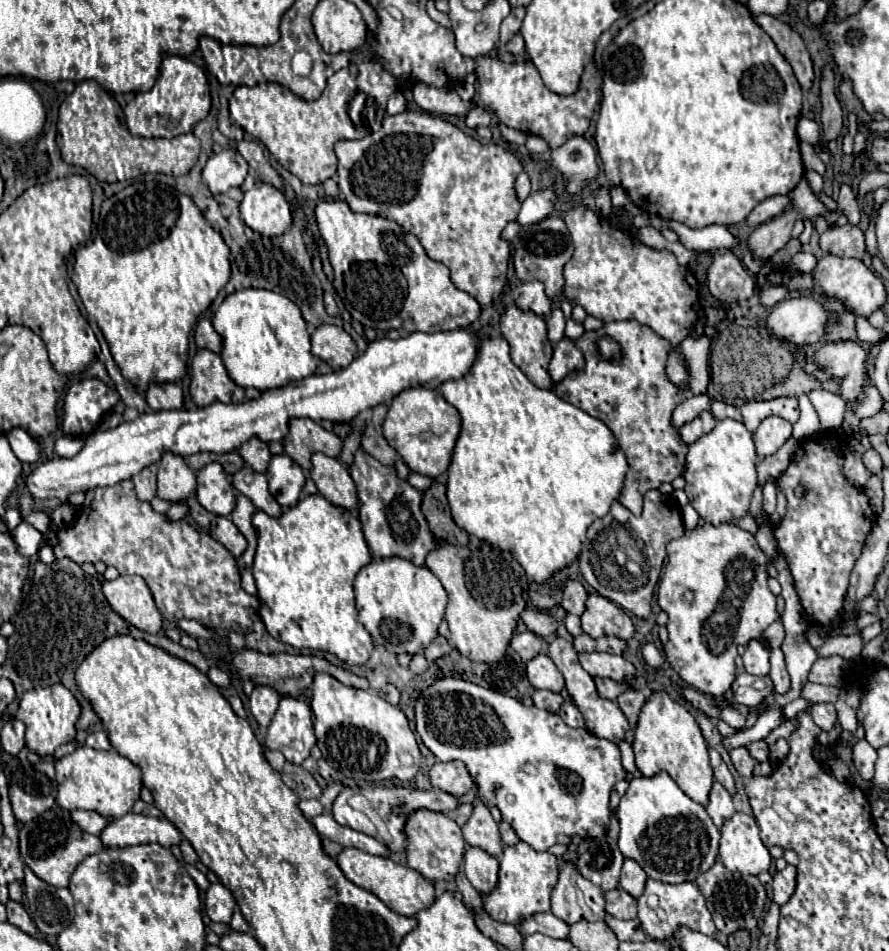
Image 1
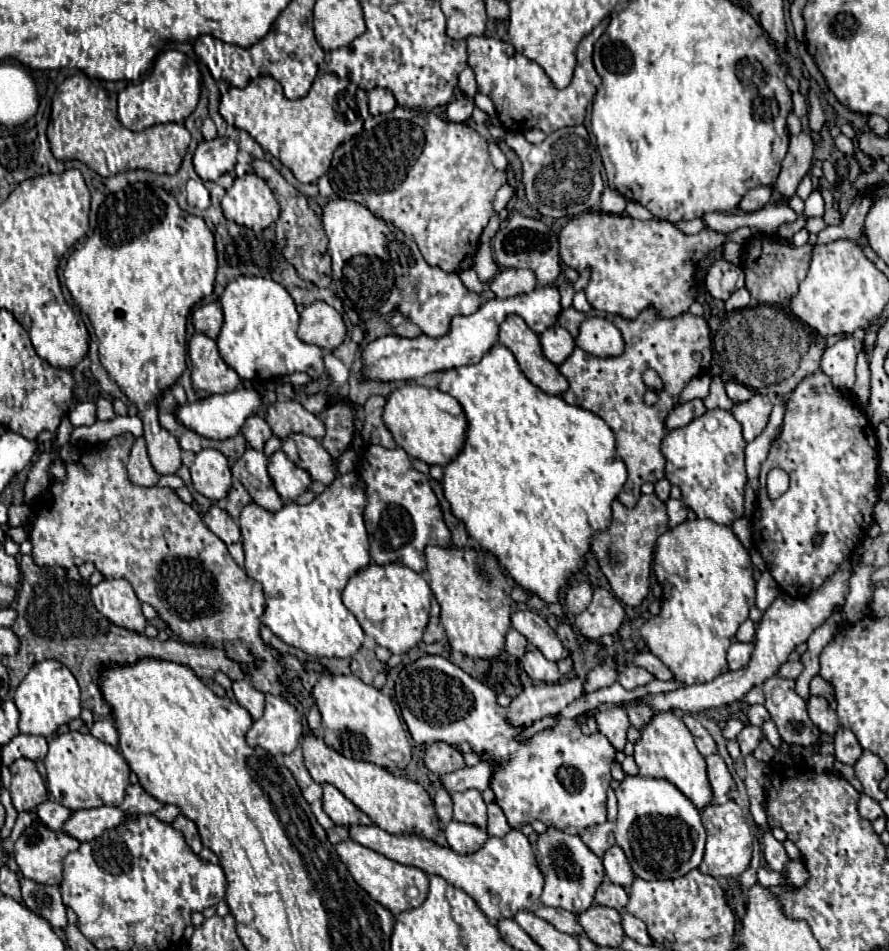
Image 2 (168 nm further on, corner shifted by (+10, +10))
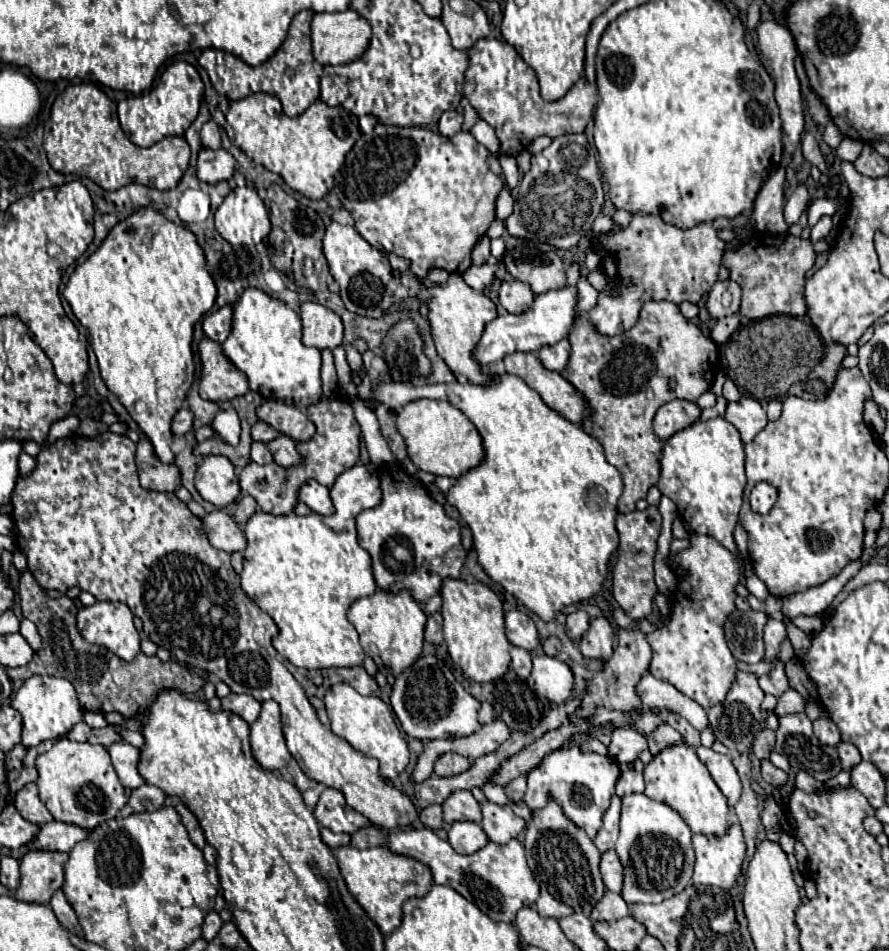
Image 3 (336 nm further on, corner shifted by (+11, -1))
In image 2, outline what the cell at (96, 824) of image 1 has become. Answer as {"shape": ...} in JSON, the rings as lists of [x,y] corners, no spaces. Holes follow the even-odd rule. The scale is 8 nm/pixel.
{"shape":[[[52,799],[40,803],[36,813],[38,813],[38,819],[50,829],[62,829],[66,819],[70,819],[70,815],[72,815],[72,811],[68,807],[64,807],[58,801],[52,801]]]}

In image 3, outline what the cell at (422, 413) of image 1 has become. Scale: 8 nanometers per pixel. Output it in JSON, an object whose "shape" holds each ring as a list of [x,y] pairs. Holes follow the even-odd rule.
{"shape":[[[413,400],[397,414],[397,430],[407,442],[407,452],[411,462],[423,472],[435,476],[459,478],[471,468],[483,462],[483,438],[473,426],[473,422],[449,402],[441,400]]]}

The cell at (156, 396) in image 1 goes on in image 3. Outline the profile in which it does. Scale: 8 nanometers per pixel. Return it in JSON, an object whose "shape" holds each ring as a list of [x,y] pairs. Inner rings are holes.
{"shape":[[[181,408],[175,418],[173,418],[173,434],[175,436],[185,436],[193,428],[193,412],[189,408]]]}

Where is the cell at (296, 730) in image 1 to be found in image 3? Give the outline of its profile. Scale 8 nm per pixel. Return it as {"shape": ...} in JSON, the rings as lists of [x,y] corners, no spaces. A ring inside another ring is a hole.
{"shape":[[[275,700],[263,702],[259,718],[251,724],[251,748],[257,762],[267,770],[281,770],[291,760]]]}

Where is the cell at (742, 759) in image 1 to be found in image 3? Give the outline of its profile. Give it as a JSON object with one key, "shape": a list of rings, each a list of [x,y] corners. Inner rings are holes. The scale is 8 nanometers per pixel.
{"shape":[[[761,730],[761,734],[755,738],[753,742],[753,754],[757,760],[765,760],[769,758],[771,750],[775,748],[775,732],[773,730]]]}

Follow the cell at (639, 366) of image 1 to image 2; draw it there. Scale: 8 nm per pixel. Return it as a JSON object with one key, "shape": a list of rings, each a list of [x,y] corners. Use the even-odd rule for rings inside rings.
{"shape":[[[568,307],[558,315],[558,325],[566,327],[572,337],[578,337],[580,323],[588,317],[604,317],[612,321],[624,337],[624,353],[620,357],[600,359],[594,357],[580,347],[572,351],[572,355],[558,367],[560,373],[568,379],[568,389],[562,393],[562,399],[570,405],[578,405],[602,417],[616,435],[616,455],[626,463],[628,481],[618,495],[618,501],[626,507],[634,507],[640,497],[642,483],[656,483],[664,477],[666,459],[662,459],[662,439],[666,437],[666,417],[676,407],[678,395],[682,387],[708,371],[712,361],[712,343],[710,329],[704,317],[694,317],[690,313],[682,313],[674,319],[656,319],[652,309],[642,311],[636,319],[624,319],[620,315],[610,315],[606,311],[592,309],[590,313],[580,313],[574,307]],[[646,369],[654,369],[662,381],[664,389],[658,391],[658,401],[654,405],[644,403],[646,385],[642,383],[642,373]]]}

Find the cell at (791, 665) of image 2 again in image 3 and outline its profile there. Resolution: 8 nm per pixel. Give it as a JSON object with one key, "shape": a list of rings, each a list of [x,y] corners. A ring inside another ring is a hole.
{"shape":[[[781,662],[775,666],[773,672],[769,672],[769,674],[765,674],[765,676],[759,678],[759,686],[761,686],[761,690],[763,690],[765,694],[773,694],[773,696],[781,696],[781,694],[789,688],[787,676],[785,676],[785,672],[783,672]]]}

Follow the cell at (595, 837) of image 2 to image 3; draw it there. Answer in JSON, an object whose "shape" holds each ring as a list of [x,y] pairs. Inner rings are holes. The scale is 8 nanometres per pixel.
{"shape":[[[613,796],[609,810],[603,814],[603,826],[593,840],[599,852],[615,848],[617,834],[619,834],[619,810],[621,810],[621,798]]]}

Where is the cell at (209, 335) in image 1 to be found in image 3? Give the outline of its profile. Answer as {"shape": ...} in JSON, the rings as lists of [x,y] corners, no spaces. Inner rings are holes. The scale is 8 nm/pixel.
{"shape":[[[227,304],[227,306],[219,308],[217,312],[205,316],[205,320],[203,320],[203,332],[211,340],[223,344],[225,338],[231,334],[231,324],[233,324],[233,306]]]}

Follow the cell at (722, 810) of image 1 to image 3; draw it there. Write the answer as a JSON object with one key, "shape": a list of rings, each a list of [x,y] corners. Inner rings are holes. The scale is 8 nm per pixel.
{"shape":[[[699,746],[697,756],[707,766],[707,770],[711,772],[715,784],[727,796],[729,806],[735,806],[739,796],[741,796],[741,780],[739,780],[739,774],[737,774],[733,762],[729,760],[729,756],[717,754],[715,750],[711,750],[707,746]]]}

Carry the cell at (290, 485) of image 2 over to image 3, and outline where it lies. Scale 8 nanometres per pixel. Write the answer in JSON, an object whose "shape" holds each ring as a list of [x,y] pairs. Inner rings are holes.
{"shape":[[[309,480],[305,486],[301,486],[299,500],[305,502],[317,514],[325,514],[325,516],[333,514],[333,502],[329,498],[329,488],[315,480]]]}

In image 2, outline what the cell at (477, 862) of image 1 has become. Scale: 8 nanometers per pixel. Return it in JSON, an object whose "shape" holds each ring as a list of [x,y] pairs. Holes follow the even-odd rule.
{"shape":[[[450,821],[444,827],[444,835],[448,839],[450,849],[458,855],[470,855],[470,851],[478,851],[478,847],[482,847],[482,843],[488,839],[488,833],[480,827],[458,821]]]}

